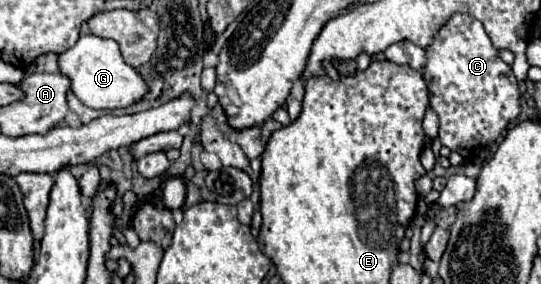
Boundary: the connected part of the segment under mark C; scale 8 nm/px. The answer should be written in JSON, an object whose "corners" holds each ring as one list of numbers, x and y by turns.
{"corners":[[452,16,426,50,426,58,424,80,430,106,440,118,438,138,450,150,470,158,494,144,500,132,520,116,520,92,512,68,502,62,482,24,472,16]]}

